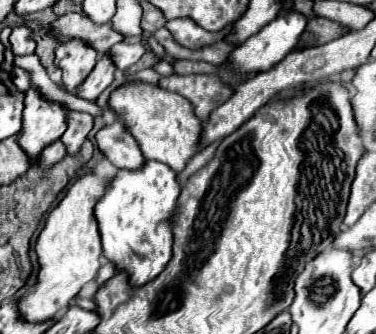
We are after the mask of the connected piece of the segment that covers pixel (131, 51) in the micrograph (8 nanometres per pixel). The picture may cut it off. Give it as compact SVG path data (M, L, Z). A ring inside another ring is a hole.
M116 43L108 53L110 53L110 59L112 59L112 63L120 69L120 71L124 71L124 69L128 69L130 65L134 65L142 55L144 55L144 47L142 47L142 43Z

